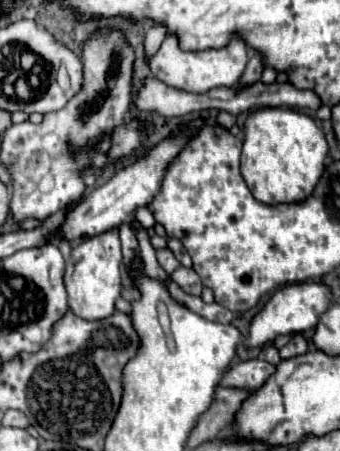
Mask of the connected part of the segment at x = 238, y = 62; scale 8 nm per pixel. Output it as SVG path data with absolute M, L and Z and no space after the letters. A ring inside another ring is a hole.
M168 34L160 46L160 50L152 56L150 60L150 68L154 72L154 76L162 82L166 82L168 86L186 90L186 92L208 92L212 88L218 86L234 86L248 62L248 46L242 40L242 36L232 36L232 40L220 48L220 50L202 50L202 52L186 52L180 48L176 34Z

